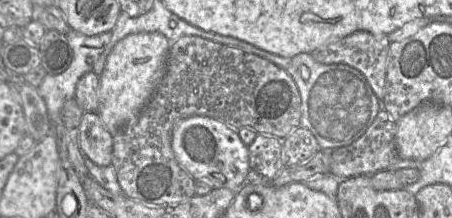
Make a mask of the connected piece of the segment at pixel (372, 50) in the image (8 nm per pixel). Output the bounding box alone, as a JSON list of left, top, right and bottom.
[310,32,390,104]

